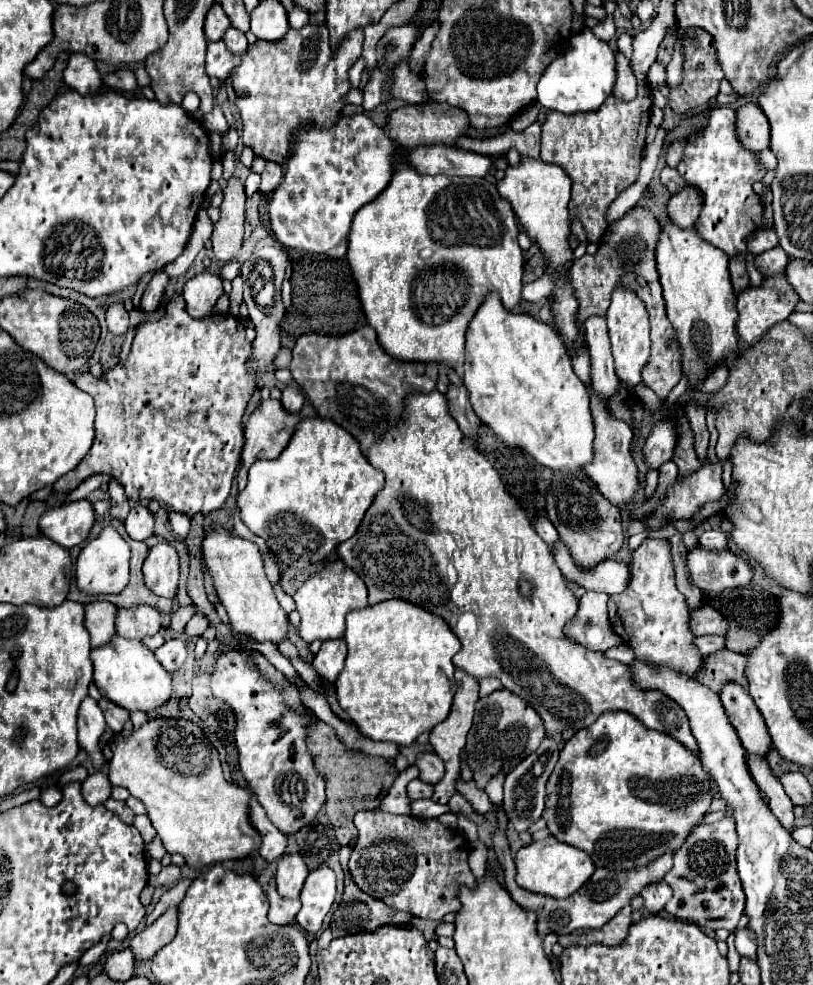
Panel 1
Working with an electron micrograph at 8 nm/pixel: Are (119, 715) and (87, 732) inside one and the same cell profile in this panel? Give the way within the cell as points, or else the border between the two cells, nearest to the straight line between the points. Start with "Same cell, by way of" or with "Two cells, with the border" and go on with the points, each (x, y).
Two cells, with the border (97, 702), (98, 706), (100, 707), (100, 710), (102, 710), (103, 712), (107, 726)

